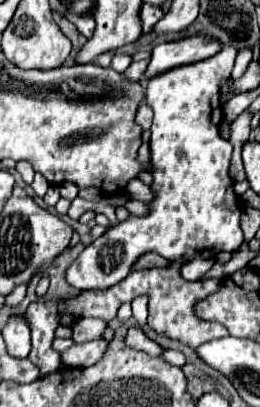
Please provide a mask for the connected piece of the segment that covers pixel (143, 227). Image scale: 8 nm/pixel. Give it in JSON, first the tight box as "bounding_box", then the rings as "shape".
{"bounding_box":[67,48,243,290],"shape":[[[221,48],[215,56],[173,68],[173,72],[159,74],[149,80],[145,90],[145,102],[153,108],[153,126],[151,126],[151,174],[153,184],[149,186],[153,192],[153,200],[147,202],[147,216],[129,214],[127,220],[117,222],[105,230],[103,236],[93,240],[79,258],[67,270],[67,282],[77,290],[105,290],[119,284],[131,272],[133,264],[147,252],[157,252],[167,260],[183,260],[189,262],[193,256],[201,254],[215,258],[219,252],[235,252],[243,244],[243,232],[239,226],[241,218],[241,198],[233,190],[233,178],[229,174],[233,146],[219,134],[219,88],[221,80],[231,76],[235,64],[237,50]]]}

